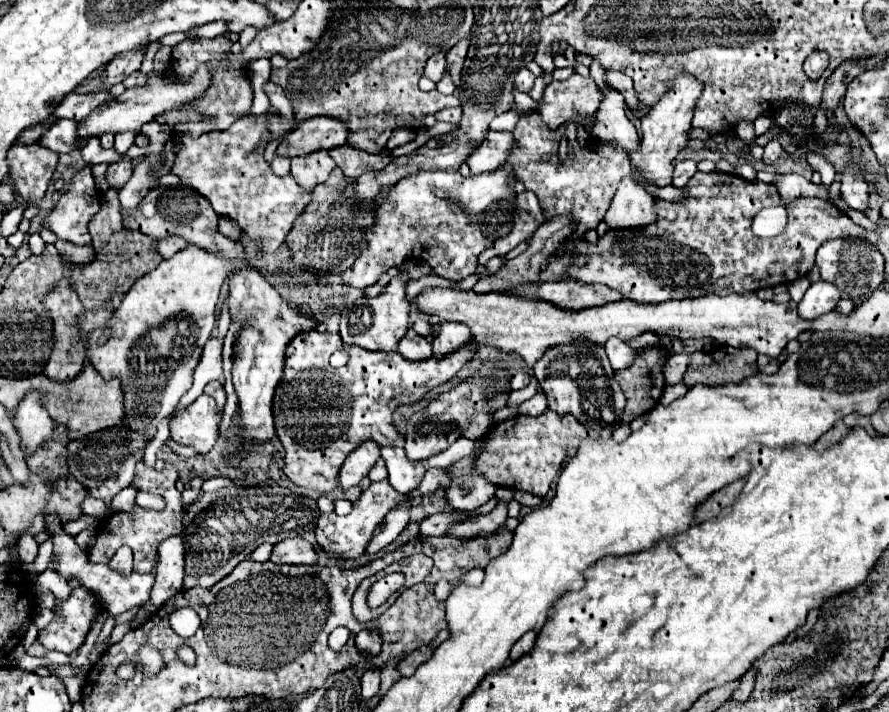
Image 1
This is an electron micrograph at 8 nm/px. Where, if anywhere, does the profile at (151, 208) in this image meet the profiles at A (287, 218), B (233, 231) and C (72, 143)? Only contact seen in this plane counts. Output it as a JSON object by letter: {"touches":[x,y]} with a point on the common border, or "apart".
{"A":{"touches":[204,196]},"B":{"touches":[222,233]},"C":"apart"}

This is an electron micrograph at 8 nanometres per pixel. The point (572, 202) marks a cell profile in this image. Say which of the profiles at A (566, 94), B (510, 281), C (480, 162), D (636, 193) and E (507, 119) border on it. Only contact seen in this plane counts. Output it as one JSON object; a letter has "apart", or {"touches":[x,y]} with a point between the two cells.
{"A":{"touches":[544,123]},"B":{"touches":[563,214]},"C":{"touches":[514,147]},"D":{"touches":[614,193]},"E":{"touches":[516,123]}}

